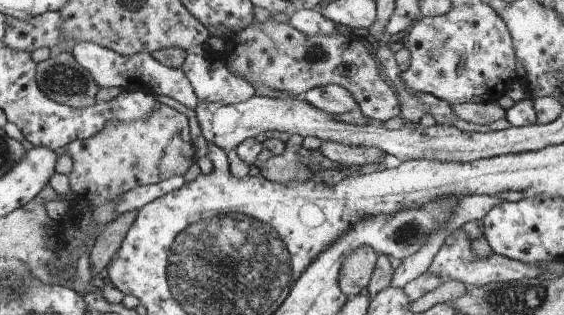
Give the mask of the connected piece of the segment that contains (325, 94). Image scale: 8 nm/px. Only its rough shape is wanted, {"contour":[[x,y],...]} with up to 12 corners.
{"contour":[[338,84],[311,89],[303,98],[332,116],[359,108]]}

